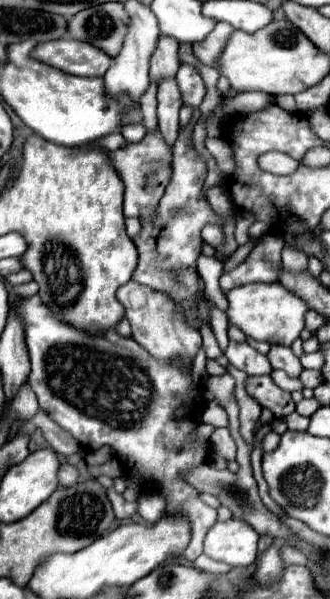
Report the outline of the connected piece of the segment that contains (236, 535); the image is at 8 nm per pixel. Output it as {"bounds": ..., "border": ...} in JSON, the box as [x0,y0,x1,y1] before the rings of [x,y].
{"bounds":[203,519,259,567],"border":[[[241,519],[217,521],[205,535],[203,553],[231,567],[249,567],[257,559],[259,535]]]}

